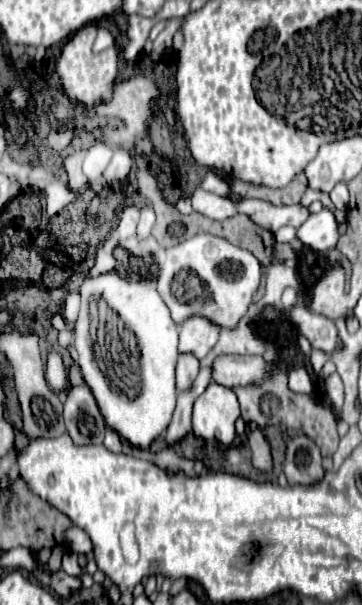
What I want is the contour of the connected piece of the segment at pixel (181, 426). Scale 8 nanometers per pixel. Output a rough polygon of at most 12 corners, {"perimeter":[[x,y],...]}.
{"perimeter":[[202,368],[196,382],[178,394],[168,442],[188,434],[194,400],[210,384],[210,370]]}

